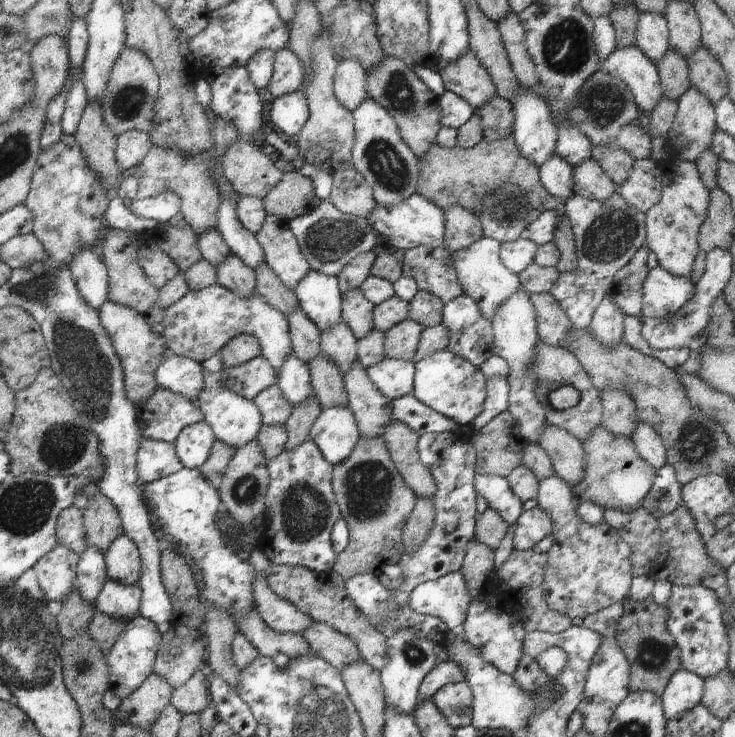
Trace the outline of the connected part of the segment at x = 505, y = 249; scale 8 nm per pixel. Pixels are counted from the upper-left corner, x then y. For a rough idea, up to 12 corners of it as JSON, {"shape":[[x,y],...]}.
{"shape":[[529,239],[502,243],[500,261],[516,275],[535,263]]}

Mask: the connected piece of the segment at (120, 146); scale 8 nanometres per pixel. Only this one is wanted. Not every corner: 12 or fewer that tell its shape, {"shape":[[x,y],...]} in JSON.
{"shape":[[148,133],[117,137],[116,162],[126,171],[144,160]]}

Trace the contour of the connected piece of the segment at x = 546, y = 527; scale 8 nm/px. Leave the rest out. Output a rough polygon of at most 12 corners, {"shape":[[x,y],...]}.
{"shape":[[542,508],[523,512],[514,525],[514,549],[531,550],[554,527]]}

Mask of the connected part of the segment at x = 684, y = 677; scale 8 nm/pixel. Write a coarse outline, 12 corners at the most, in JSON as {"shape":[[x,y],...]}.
{"shape":[[674,672],[660,697],[666,719],[701,703],[703,679]]}

